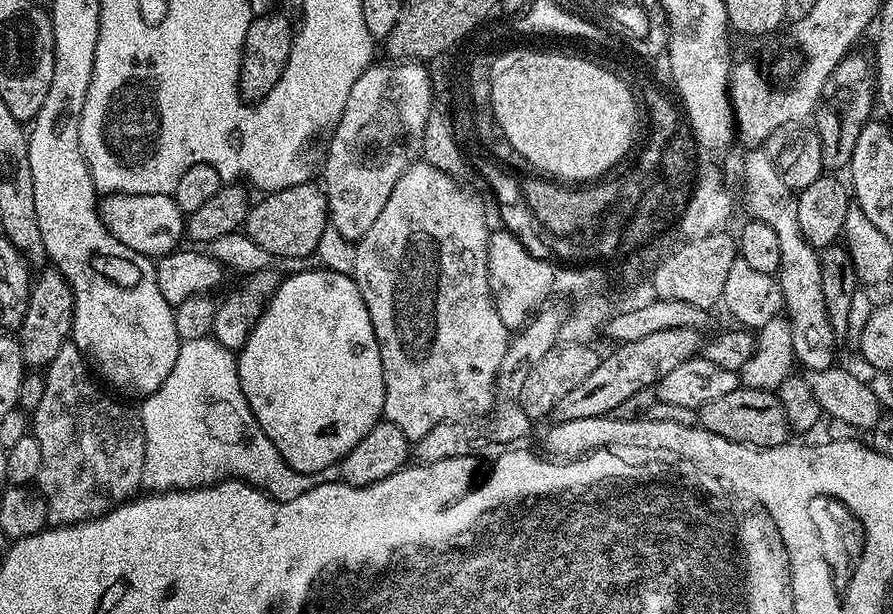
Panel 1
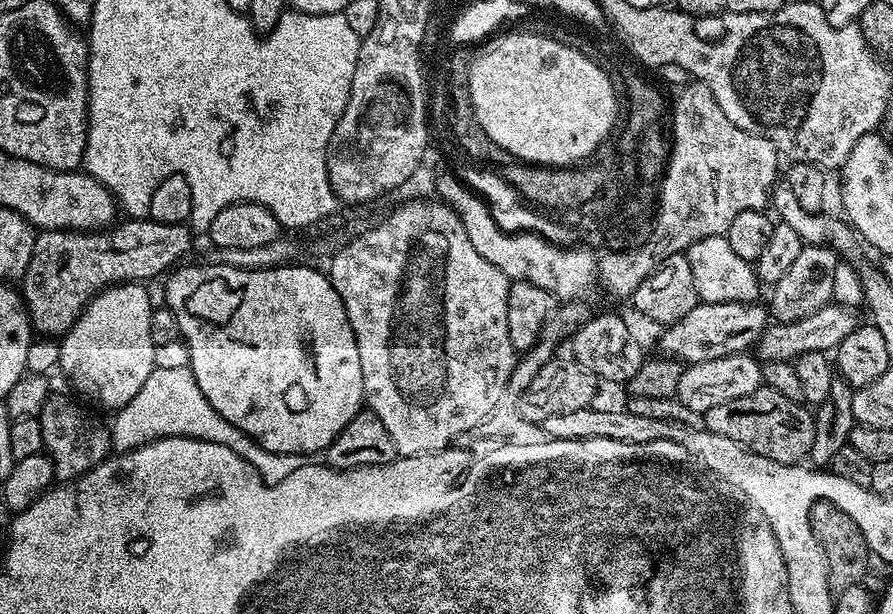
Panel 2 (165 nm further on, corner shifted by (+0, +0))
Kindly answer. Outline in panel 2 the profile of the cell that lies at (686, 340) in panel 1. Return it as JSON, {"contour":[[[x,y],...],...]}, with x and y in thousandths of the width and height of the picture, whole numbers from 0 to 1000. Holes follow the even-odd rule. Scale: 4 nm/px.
{"contour":[[[781,492],[777,505],[759,524],[747,529],[739,547],[738,572],[769,596],[782,590],[795,590],[795,583],[813,583],[837,575],[862,526],[862,510],[854,493],[843,492]]]}

